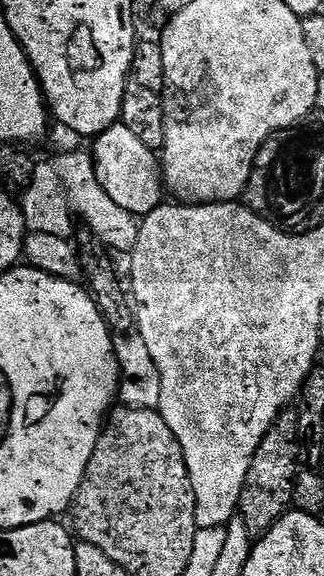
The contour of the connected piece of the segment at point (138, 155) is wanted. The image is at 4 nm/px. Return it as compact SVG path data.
M121 124L108 127L93 139L92 153L94 171L104 192L108 192L108 196L112 196L120 208L135 216L145 216L163 205L164 179L159 155L150 150L148 144L142 143L128 127Z

